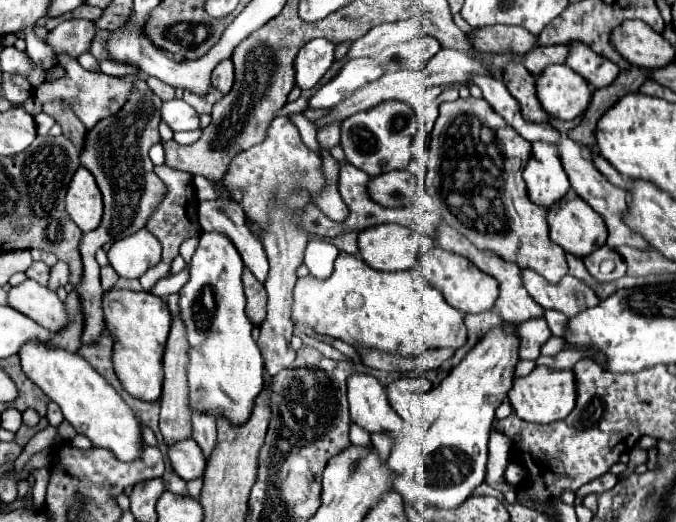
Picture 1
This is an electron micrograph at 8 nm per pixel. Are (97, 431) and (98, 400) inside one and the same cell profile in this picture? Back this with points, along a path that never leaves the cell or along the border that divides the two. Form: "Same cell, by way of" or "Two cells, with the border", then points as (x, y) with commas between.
Same cell, by way of (101, 416)

